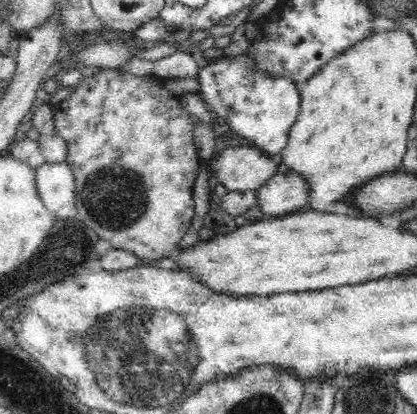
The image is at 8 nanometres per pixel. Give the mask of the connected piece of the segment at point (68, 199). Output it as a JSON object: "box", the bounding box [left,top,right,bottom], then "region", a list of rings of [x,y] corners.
{"box":[35,161,77,219],"region":[[[66,161],[46,162],[35,169],[35,175],[41,201],[56,219],[77,218],[76,183],[71,166]]]}

